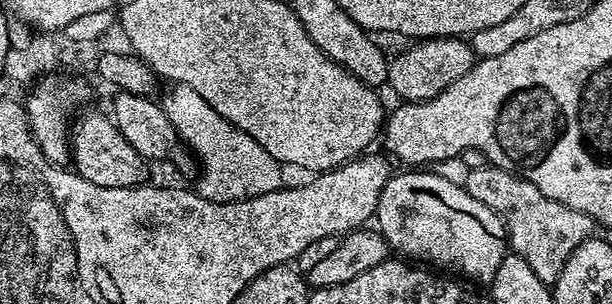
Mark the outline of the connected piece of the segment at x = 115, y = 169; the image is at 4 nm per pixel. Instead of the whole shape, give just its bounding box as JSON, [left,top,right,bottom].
[69,113,147,187]

